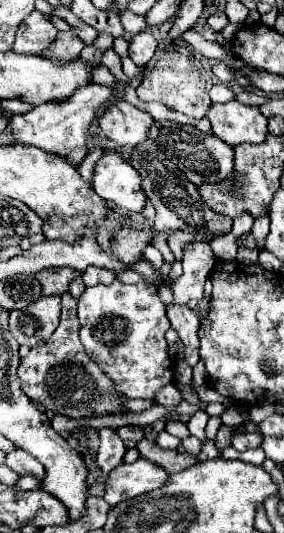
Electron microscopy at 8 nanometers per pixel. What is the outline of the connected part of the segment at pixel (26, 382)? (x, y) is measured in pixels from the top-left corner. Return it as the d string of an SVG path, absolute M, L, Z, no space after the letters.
M68 292L62 294L62 316L60 324L54 330L54 336L46 340L46 344L40 344L38 348L32 348L18 366L18 378L22 384L24 394L38 404L44 404L46 410L54 414L64 414L70 418L92 418L102 414L120 414L120 402L122 396L116 392L114 382L94 364L78 338L78 316L76 316L76 304L78 300L72 298Z

